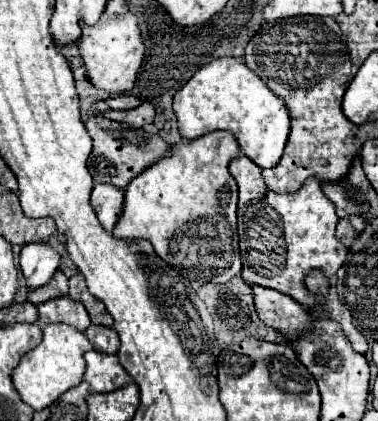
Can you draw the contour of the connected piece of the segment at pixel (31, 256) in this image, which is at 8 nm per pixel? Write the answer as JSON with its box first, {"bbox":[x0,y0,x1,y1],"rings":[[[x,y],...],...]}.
{"bbox":[20,242,60,288],"rings":[[[30,242],[22,246],[20,268],[28,282],[28,288],[46,284],[60,266],[60,254],[48,242]]]}

